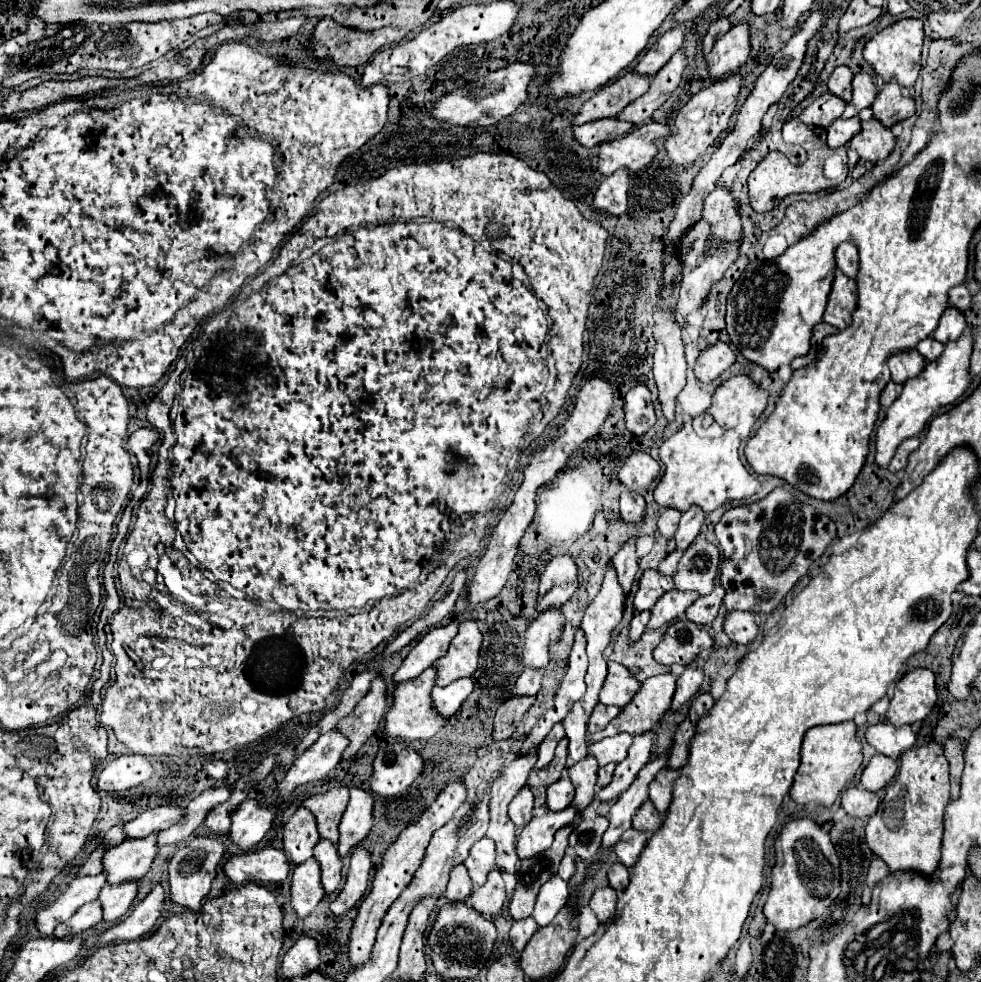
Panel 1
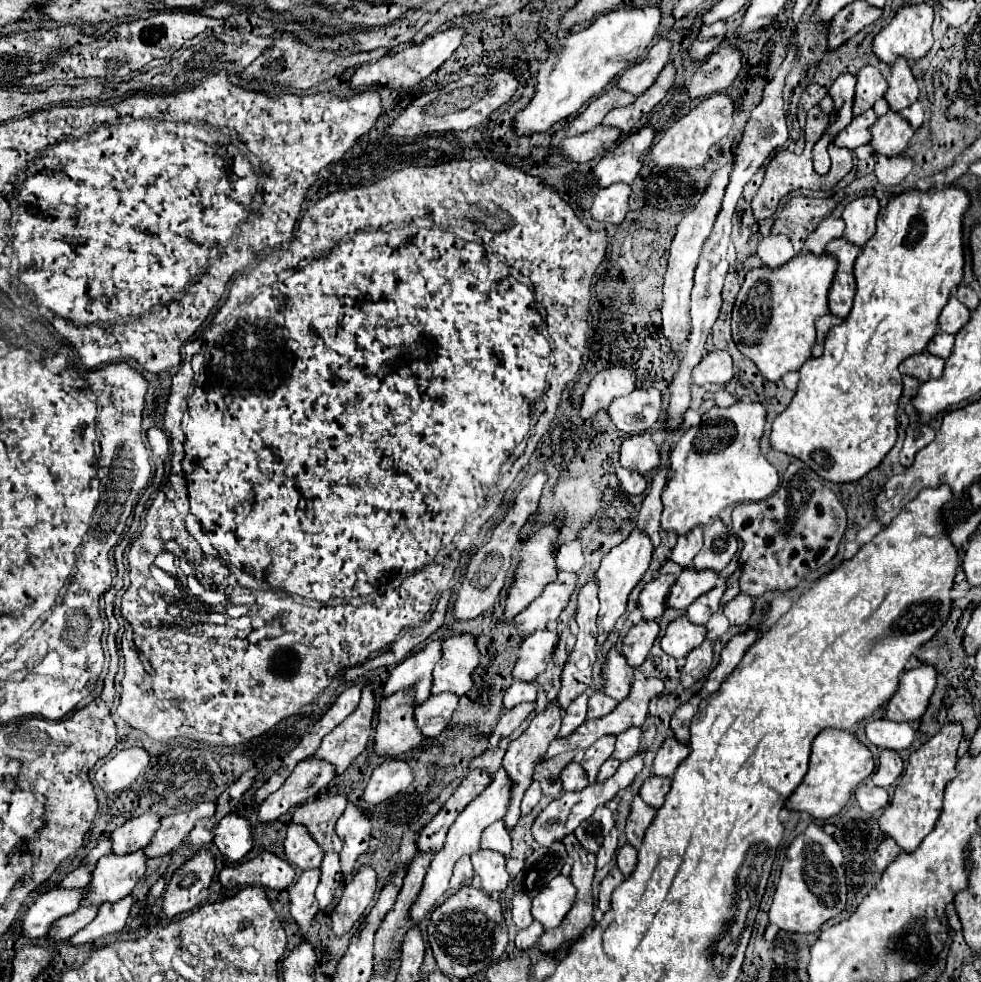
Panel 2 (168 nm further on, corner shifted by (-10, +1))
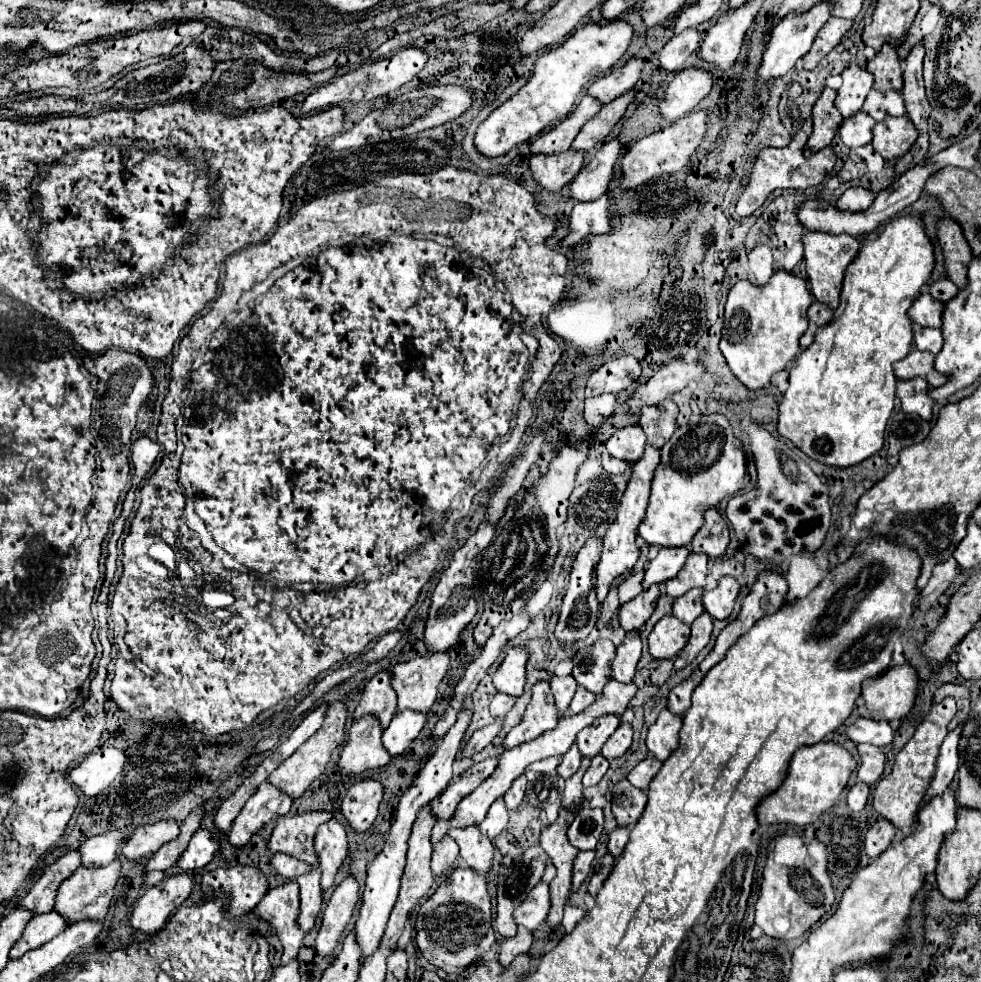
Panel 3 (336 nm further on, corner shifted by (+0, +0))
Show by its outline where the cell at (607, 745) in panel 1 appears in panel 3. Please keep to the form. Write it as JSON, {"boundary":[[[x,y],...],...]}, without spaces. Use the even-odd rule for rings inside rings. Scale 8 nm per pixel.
{"boundary":[[[620,724],[618,730],[608,738],[608,742],[602,746],[602,754],[608,758],[608,760],[614,760],[614,758],[620,758],[628,752],[632,744],[632,726],[630,724]]]}

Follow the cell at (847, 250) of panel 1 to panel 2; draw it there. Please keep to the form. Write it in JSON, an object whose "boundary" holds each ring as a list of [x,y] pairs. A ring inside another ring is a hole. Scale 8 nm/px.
{"boundary":[[[866,195],[860,199],[854,199],[846,205],[842,219],[846,223],[844,239],[850,239],[860,249],[866,245],[866,241],[876,231],[876,215],[878,215],[878,199],[874,195]]]}

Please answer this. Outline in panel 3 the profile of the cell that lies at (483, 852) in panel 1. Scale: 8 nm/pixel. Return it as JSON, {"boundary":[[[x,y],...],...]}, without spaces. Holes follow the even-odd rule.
{"boundary":[[[498,798],[490,806],[484,822],[480,824],[480,832],[484,832],[484,836],[488,836],[490,840],[494,840],[506,828],[506,824],[508,824],[508,810],[504,806],[504,800]]]}

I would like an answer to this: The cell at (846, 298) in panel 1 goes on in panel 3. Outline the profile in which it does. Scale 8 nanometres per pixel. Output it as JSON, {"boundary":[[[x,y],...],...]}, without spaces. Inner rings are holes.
{"boundary":[[[810,232],[804,236],[804,264],[810,278],[810,290],[820,304],[828,304],[828,308],[832,310],[838,306],[844,270],[852,262],[852,258],[858,254],[858,248],[860,248],[858,240],[848,234],[832,236],[826,232]]]}

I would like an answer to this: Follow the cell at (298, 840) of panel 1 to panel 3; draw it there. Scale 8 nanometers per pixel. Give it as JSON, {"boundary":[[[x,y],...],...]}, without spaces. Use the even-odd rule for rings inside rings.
{"boundary":[[[278,852],[276,856],[272,856],[272,866],[278,870],[278,874],[290,880],[306,874],[312,868],[310,864],[304,864],[302,860],[296,860],[294,856],[284,856],[284,852]]]}

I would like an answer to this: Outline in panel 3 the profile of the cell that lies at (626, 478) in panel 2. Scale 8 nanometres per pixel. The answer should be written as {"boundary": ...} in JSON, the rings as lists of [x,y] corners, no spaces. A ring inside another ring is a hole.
{"boundary":[[[604,454],[604,456],[602,456],[602,466],[604,466],[604,470],[606,470],[608,474],[614,474],[614,476],[624,474],[624,472],[626,472],[626,468],[628,468],[622,460],[612,458],[610,454]]]}

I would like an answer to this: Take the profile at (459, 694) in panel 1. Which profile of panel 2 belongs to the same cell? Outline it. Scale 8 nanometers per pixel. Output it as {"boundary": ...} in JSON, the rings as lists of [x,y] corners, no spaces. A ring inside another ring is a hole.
{"boundary":[[[450,693],[432,695],[424,705],[418,705],[414,709],[416,727],[420,729],[422,735],[436,737],[444,731],[456,707],[458,707],[458,695],[450,695]]]}

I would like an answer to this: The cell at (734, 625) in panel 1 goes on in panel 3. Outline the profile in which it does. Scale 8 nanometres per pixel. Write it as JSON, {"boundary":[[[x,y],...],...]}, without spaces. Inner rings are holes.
{"boundary":[[[726,576],[718,582],[718,586],[710,592],[704,594],[702,602],[704,602],[704,608],[708,610],[708,614],[716,620],[726,620],[730,614],[732,614],[732,608],[734,608],[734,600],[740,592],[740,586],[734,578]]]}

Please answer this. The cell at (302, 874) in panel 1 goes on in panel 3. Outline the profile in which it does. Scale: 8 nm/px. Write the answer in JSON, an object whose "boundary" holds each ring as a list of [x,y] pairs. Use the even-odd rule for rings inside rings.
{"boundary":[[[296,880],[272,888],[256,904],[252,912],[264,920],[270,920],[270,924],[276,928],[278,938],[284,946],[282,964],[292,960],[298,954],[304,938],[304,932],[300,932],[300,926],[296,924],[296,916],[300,914],[300,896],[298,896]]]}

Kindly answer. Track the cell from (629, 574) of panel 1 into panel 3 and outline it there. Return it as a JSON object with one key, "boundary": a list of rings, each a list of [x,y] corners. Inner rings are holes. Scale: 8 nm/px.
{"boundary":[[[670,398],[654,406],[644,406],[640,412],[640,426],[648,436],[648,444],[660,450],[666,444],[666,440],[674,434],[676,418],[678,406]]]}

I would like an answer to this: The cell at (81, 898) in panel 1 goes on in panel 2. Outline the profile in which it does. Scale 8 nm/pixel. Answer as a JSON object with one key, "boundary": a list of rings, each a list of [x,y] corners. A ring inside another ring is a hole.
{"boundary":[[[52,889],[44,893],[24,915],[20,935],[28,941],[42,939],[46,931],[50,929],[50,923],[54,919],[60,919],[62,915],[70,915],[70,911],[76,911],[82,901],[84,889]]]}

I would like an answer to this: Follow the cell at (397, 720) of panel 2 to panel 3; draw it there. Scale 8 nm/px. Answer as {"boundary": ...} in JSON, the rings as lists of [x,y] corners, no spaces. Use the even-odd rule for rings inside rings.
{"boundary":[[[362,716],[360,720],[354,720],[348,732],[348,742],[340,754],[340,770],[344,774],[360,774],[386,766],[392,756],[388,756],[382,748],[382,732],[384,728],[380,728],[376,716]]]}

